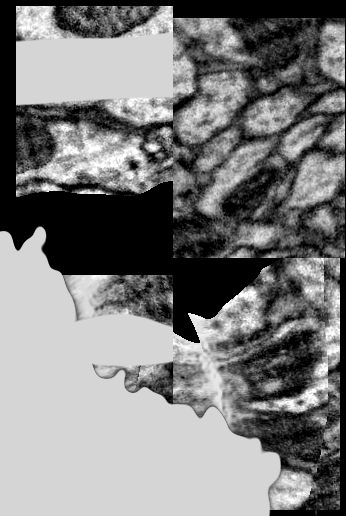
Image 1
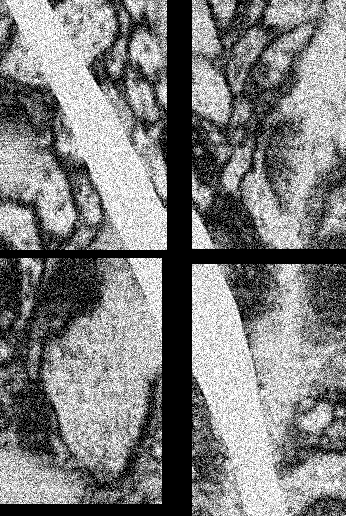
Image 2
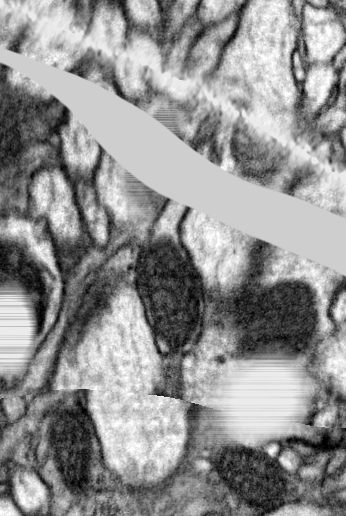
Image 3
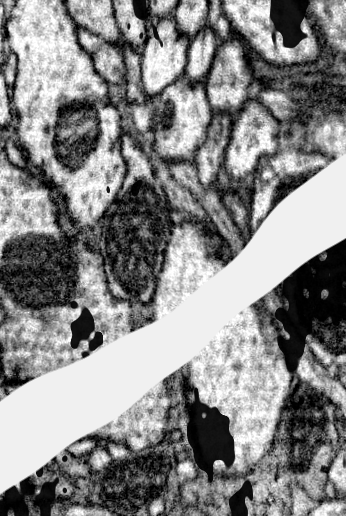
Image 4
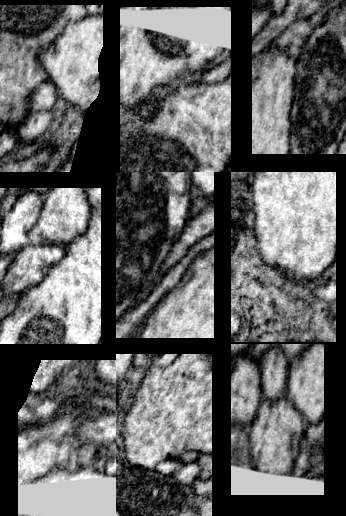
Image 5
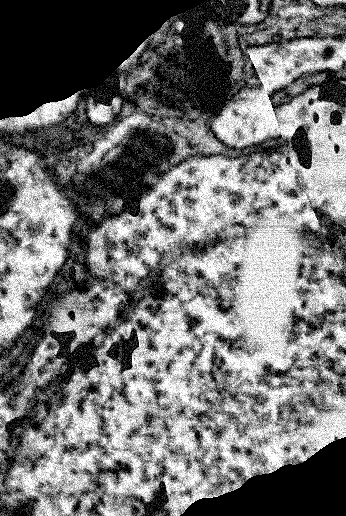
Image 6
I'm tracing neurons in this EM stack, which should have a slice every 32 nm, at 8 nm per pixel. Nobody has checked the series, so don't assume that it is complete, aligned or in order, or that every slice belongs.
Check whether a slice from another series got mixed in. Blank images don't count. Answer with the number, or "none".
6

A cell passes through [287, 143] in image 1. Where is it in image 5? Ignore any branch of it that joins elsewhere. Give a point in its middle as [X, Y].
[274, 369]

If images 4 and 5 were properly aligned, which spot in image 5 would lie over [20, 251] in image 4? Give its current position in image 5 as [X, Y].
[186, 166]

